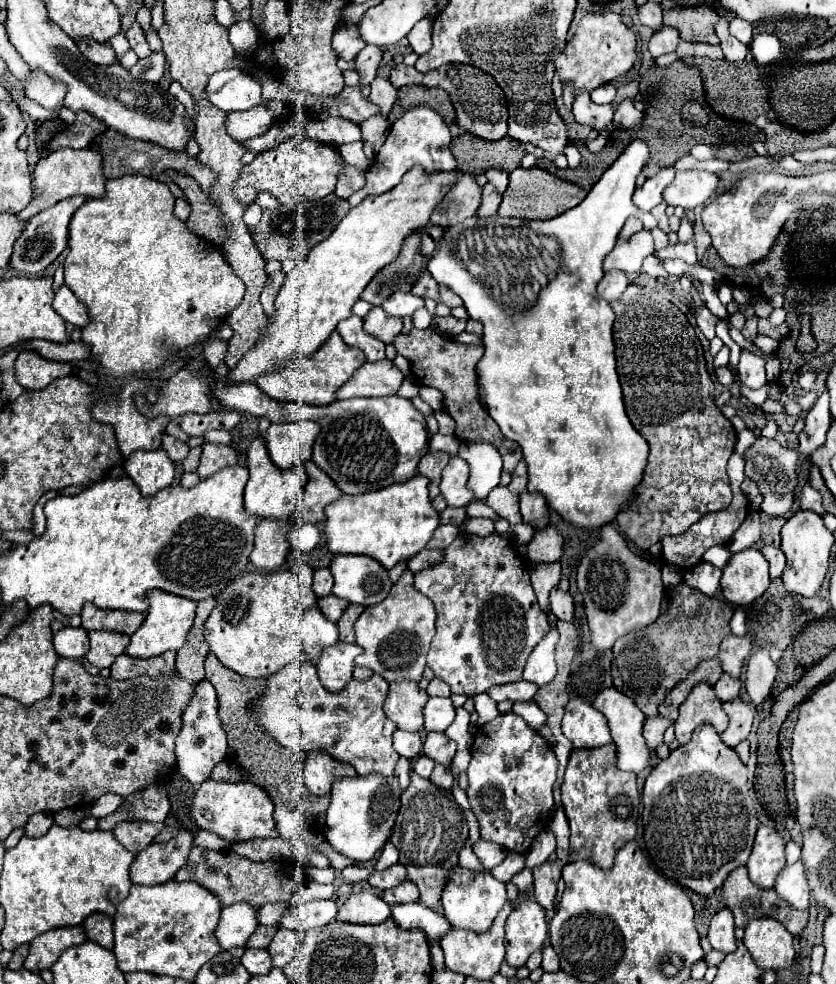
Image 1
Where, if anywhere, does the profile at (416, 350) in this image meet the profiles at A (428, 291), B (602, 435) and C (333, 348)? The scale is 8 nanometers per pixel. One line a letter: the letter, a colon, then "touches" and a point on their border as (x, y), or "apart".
A: apart
B: touches (487, 409)
C: apart

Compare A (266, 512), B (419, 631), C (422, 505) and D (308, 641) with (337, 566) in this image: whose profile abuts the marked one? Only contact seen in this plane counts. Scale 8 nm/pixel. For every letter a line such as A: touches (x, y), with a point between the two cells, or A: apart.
A: apart
B: touches (382, 600)
C: touches (367, 556)
D: apart

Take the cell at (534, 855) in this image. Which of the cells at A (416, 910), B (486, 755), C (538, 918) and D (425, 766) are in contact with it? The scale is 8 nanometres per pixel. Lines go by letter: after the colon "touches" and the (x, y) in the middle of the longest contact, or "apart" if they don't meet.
A: apart
B: touches (535, 839)
C: apart
D: apart

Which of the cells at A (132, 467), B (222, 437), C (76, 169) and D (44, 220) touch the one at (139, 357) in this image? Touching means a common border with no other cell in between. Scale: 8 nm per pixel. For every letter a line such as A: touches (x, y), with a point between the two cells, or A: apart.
A: touches (142, 449)
B: apart
C: touches (105, 193)
D: touches (72, 220)

